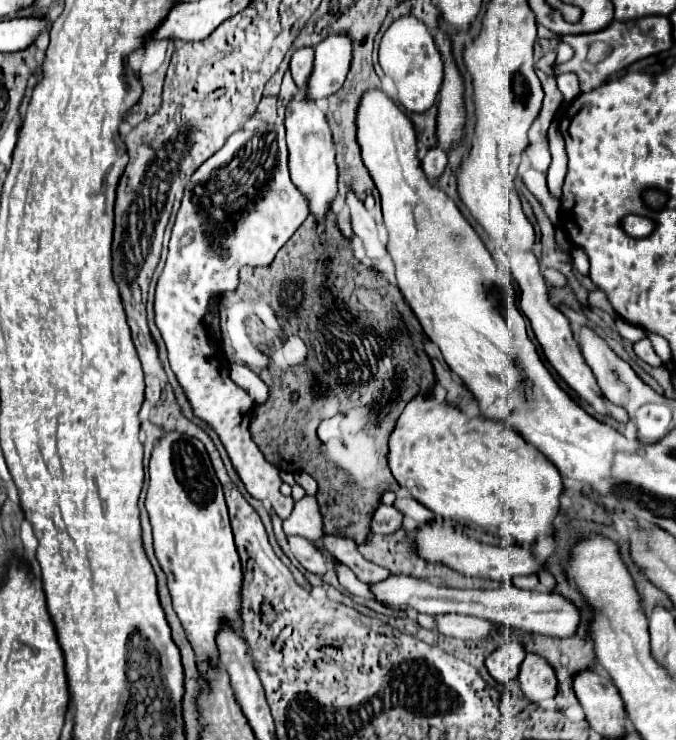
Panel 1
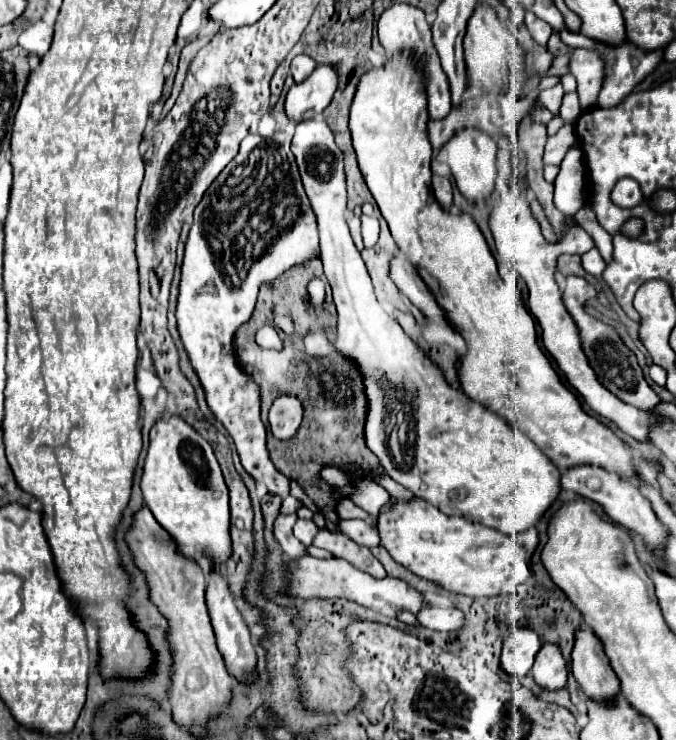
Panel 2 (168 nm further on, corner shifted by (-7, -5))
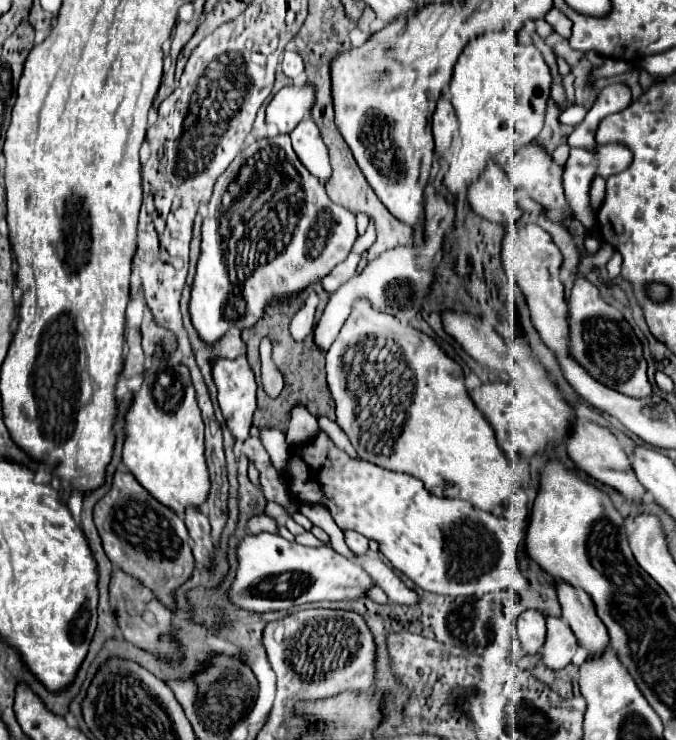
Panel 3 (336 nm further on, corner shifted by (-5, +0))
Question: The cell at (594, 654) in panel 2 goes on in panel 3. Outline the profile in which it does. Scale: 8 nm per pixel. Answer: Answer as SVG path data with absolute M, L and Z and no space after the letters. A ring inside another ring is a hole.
M567 583L557 585L559 603L563 609L563 619L569 623L579 645L587 651L587 659L599 657L609 645L609 635L605 625L595 613L591 597Z

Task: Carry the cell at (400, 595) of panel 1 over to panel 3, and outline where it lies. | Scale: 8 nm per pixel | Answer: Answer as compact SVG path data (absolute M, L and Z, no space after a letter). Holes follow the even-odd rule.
M259 533L249 535L239 543L239 569L229 597L235 605L267 613L275 609L289 609L313 601L343 601L367 597L373 579L361 569L355 559L347 559L331 547L305 547L283 539L281 535Z

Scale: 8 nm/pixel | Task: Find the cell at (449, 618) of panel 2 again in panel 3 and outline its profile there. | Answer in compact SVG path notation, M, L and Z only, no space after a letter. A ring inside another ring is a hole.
M361 555L359 561L361 561L361 567L371 575L371 579L387 593L391 603L419 605L419 595L413 589L409 589L381 559Z

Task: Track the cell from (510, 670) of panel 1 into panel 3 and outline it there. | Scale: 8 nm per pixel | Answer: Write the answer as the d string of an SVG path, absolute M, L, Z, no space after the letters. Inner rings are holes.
M525 611L517 619L519 645L525 655L535 655L545 643L545 617L539 611Z

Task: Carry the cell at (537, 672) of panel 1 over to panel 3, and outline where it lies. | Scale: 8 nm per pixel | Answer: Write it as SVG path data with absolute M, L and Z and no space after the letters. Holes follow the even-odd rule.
M547 617L547 641L541 651L543 665L551 671L565 669L571 663L577 647L579 645L571 627L563 619Z

